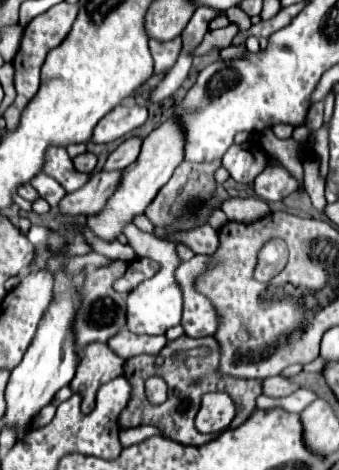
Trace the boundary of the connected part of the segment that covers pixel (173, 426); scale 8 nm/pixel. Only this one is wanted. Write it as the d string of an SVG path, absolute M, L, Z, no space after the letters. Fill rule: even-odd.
M180 336L178 340L172 340L162 348L162 352L160 352L160 356L164 358L162 368L154 366L156 356L142 354L142 356L130 358L124 366L124 374L128 374L128 380L132 384L132 398L130 398L128 406L122 410L122 414L118 418L120 428L136 428L136 426L152 424L152 426L160 428L162 434L172 438L174 442L188 444L188 446L202 446L202 444L212 440L212 434L200 434L194 426L194 418L200 410L200 400L206 392L226 392L226 394L230 394L230 398L236 402L236 418L230 424L230 428L242 426L242 422L246 422L246 418L250 418L250 414L256 410L256 398L262 394L262 380L242 380L242 378L222 374L220 372L220 354L222 352L220 352L218 340L214 340L210 336L208 338ZM196 346L208 346L212 350L212 354L208 358L178 358L180 352L196 348ZM150 376L160 376L168 384L168 400L160 406L150 404L148 398L146 398L144 382Z

